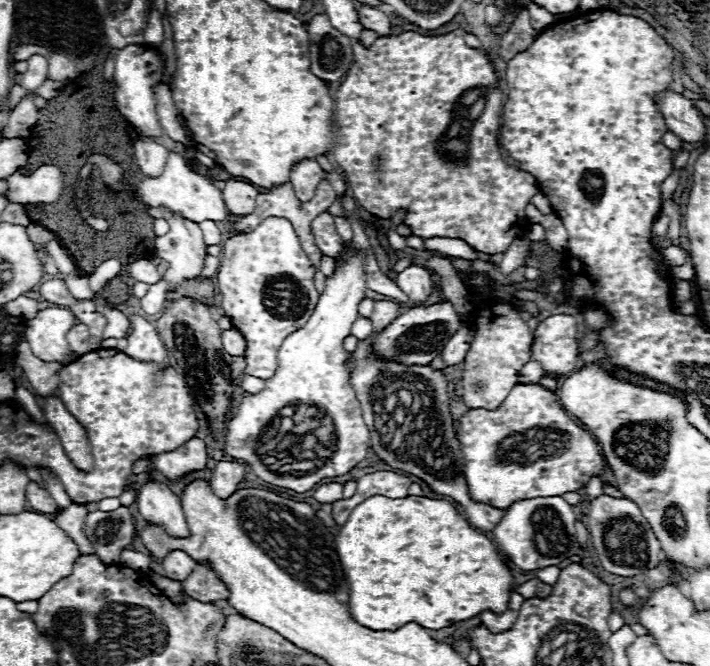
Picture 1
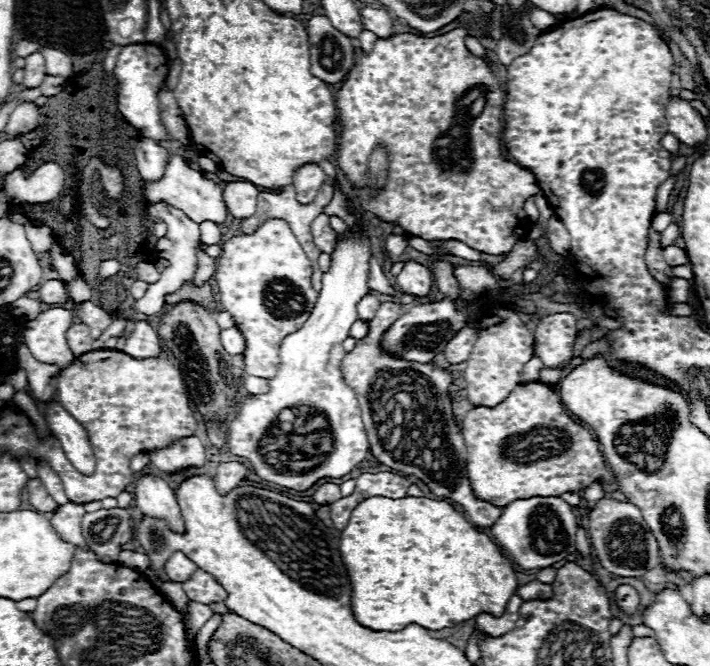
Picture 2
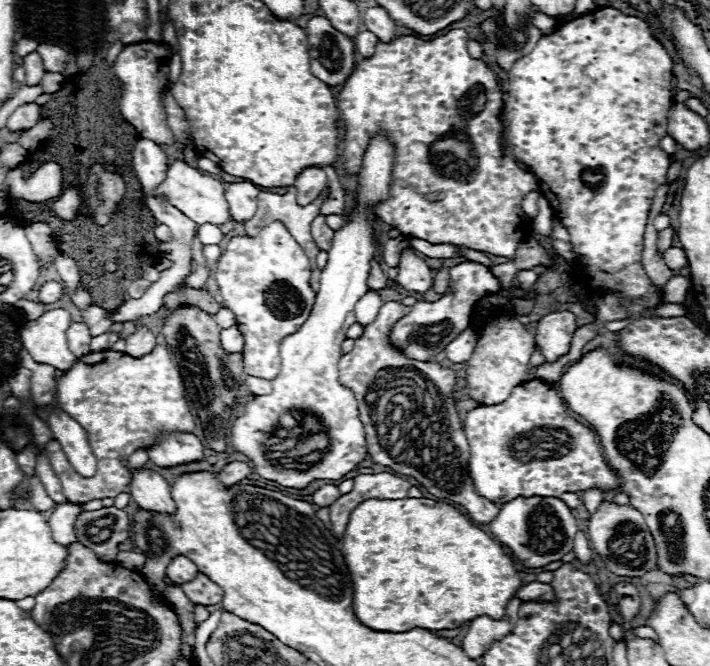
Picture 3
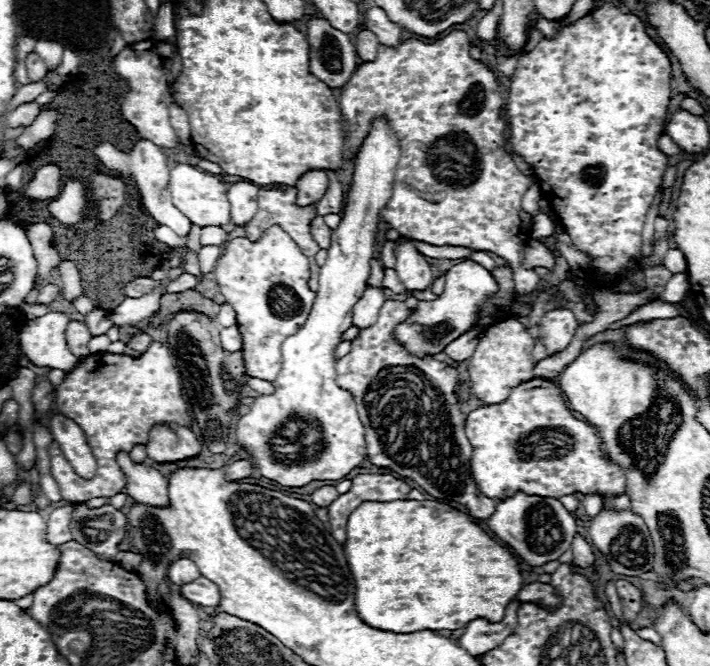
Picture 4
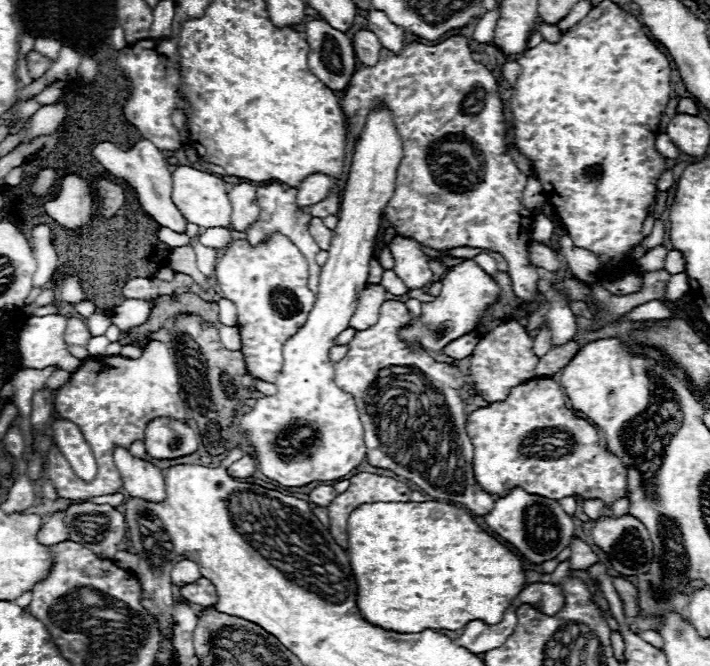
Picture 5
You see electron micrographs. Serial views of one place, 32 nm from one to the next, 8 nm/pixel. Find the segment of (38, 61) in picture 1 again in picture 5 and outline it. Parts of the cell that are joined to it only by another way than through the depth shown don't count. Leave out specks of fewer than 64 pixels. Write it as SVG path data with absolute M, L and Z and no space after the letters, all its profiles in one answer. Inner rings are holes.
M32 50L28 54L28 70L30 70L30 76L32 78L40 78L46 70L48 70L48 60L44 56L40 56L36 50Z

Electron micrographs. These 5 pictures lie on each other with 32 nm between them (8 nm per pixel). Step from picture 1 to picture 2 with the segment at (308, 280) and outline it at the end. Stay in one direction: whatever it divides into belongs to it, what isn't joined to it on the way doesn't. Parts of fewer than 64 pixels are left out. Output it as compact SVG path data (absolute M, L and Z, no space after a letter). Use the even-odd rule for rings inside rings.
M266 220L254 234L232 236L222 246L216 282L220 306L232 314L236 328L246 340L244 372L270 380L278 372L278 348L310 316L318 292L312 288L312 266L286 220Z

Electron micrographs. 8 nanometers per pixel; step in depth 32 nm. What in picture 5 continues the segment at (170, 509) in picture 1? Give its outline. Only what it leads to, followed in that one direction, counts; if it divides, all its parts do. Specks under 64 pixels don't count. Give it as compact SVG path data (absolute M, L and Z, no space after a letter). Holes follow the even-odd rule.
M124 448L114 450L114 464L122 476L124 492L128 496L152 502L166 500L164 476L156 466L130 456L130 452Z

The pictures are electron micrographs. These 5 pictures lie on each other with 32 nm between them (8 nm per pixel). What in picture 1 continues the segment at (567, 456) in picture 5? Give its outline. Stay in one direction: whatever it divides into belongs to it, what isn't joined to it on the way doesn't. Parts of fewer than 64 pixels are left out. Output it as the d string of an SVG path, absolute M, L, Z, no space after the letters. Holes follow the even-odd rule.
M518 384L516 388L512 388L510 396L504 400L504 404L498 408L498 410L468 410L464 416L460 416L456 420L456 434L458 434L458 440L462 444L462 454L464 454L464 478L466 478L466 484L468 484L468 492L472 496L472 500L476 502L482 502L482 504L492 504L494 508L500 508L500 510L508 510L516 500L528 500L528 498L546 498L546 496L562 496L566 492L576 492L580 488L586 486L588 478L592 474L602 474L606 462L604 462L604 456L600 454L600 448L598 448L598 442L590 436L590 432L582 430L578 424L574 424L566 410L560 406L558 402L558 396L538 384Z

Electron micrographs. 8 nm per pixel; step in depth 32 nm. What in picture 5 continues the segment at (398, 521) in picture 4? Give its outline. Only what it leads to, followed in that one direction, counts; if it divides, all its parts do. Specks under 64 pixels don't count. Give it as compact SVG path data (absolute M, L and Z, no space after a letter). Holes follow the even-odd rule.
M372 502L372 504L362 504L358 506L350 518L348 518L348 548L346 554L352 564L352 572L356 578L358 594L356 594L356 604L360 614L374 626L380 626L384 630L394 630L394 632L422 632L422 630L458 630L464 628L472 620L484 620L486 624L498 624L504 616L504 610L512 604L512 600L520 594L520 590L526 586L522 562L514 552L510 552L506 546L502 546L498 540L494 540L490 534L486 534L474 518L456 506L444 504L444 502Z

